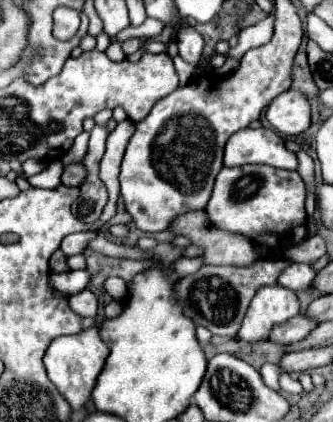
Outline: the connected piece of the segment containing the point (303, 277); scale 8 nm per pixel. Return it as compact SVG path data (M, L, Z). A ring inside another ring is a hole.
M292 263L290 267L286 267L278 279L278 283L286 289L292 289L292 291L306 291L312 287L312 281L314 281L314 275L316 271L306 265L306 263Z

